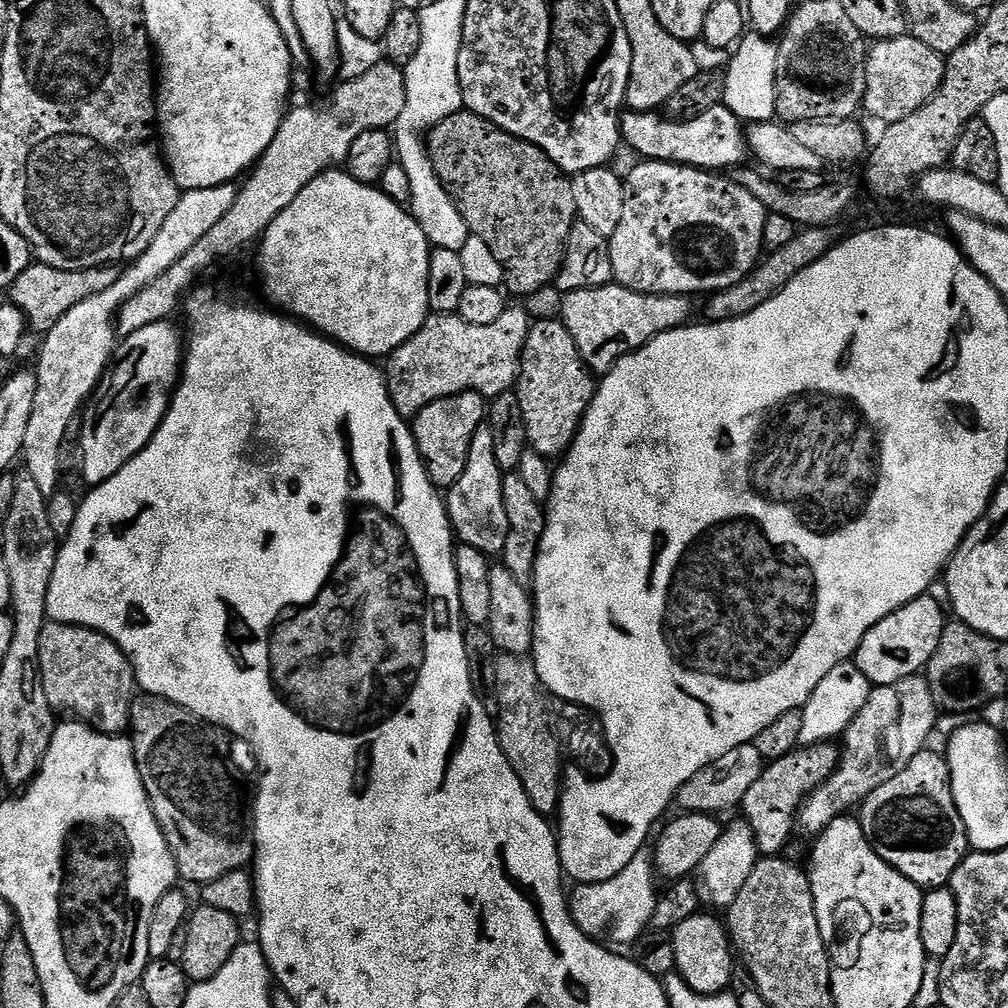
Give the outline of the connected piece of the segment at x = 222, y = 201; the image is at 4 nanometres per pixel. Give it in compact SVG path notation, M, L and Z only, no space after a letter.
M231 183L184 192L177 200L174 210L170 210L166 222L162 222L158 234L154 234L148 249L121 271L114 286L110 286L110 290L102 290L102 294L86 298L86 302L78 302L74 310L66 310L66 314L62 314L62 318L58 318L56 325L43 337L44 345L40 348L40 357L36 360L36 368L34 367L34 404L26 422L22 449L22 461L28 467L33 482L42 491L48 492L47 494L57 491L60 447L68 436L72 419L74 424L112 359L118 343L114 317L119 308L200 242L211 227L222 220L222 214L230 210L230 206L236 201L237 191L237 185Z

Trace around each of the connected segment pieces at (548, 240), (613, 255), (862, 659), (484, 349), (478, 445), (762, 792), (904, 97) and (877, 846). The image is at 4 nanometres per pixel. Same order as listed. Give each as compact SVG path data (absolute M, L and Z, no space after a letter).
M467 110L456 112L450 118L435 124L431 132L427 133L426 147L428 149L428 160L436 172L436 177L440 179L440 184L444 187L445 192L451 196L455 211L462 214L468 232L480 238L490 250L490 254L494 254L494 258L499 262L500 269L504 272L503 287L509 293L512 291L514 295L520 296L519 298L527 298L530 294L549 287L555 281L556 275L560 272L560 266L564 262L566 245L569 243L569 241L567 242L568 235L572 232L572 223L575 225L578 220L571 179L561 172L540 148L535 148L533 144L527 144L526 141L519 140L518 137L511 136L500 128L495 128L488 120L483 120L480 116L475 116L474 113Z
M644 160L637 168L632 168L622 180L624 188L623 200L621 202L621 217L618 218L618 226L614 234L607 237L606 247L608 250L608 261L612 267L612 274L615 283L621 284L623 288L629 288L634 292L645 292L647 296L686 296L696 298L699 292L703 294L715 294L742 282L752 269L760 263L762 259L762 247L764 241L764 227L770 215L768 209L758 202L752 194L745 188L735 184L733 179L720 178L715 171L703 168L691 168L685 164L667 164L661 160Z
M925 594L917 600L906 602L906 606L882 618L862 638L856 647L854 663L869 685L896 684L907 676L915 676L927 669L946 627L944 612L931 596Z
M523 307L506 310L490 326L470 326L455 314L432 314L402 346L388 353L386 385L397 414L414 418L430 402L463 392L500 398L513 391L522 346L528 337L530 317Z
M488 426L477 428L470 442L466 464L458 482L454 482L446 492L448 522L452 526L455 539L461 545L485 554L503 553L508 537L508 519L504 513L504 482L502 469L496 461L497 437Z
M828 742L807 745L773 760L765 765L757 781L746 790L740 811L754 836L759 855L772 858L781 853L779 851L785 846L792 828L794 832L793 820L799 807L813 790L833 775L839 765L839 753L832 747Z
M910 34L896 36L892 40L877 40L871 45L868 52L868 61L862 64L862 108L868 111L876 120L881 120L881 125L887 126L906 118L906 114L914 114L914 110L921 108L927 100L940 88L944 77L942 58L930 46L918 42Z
M931 750L918 753L874 794L859 805L860 829L874 854L921 890L943 888L970 851L964 825L956 814L948 764L943 755Z

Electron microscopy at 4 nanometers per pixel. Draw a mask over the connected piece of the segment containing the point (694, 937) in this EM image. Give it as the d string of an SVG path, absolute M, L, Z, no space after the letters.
M697 914L686 918L686 922L672 929L670 939L676 963L674 972L699 996L718 996L729 991L734 949L728 939L727 927L721 921L719 924L714 917L704 915Z

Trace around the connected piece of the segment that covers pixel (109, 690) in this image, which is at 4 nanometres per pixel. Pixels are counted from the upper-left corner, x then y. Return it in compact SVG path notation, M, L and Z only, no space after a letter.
M45 623L38 638L36 666L40 674L40 690L49 709L57 708L60 712L69 712L72 715L69 717L106 736L123 733L123 728L125 731L129 727L130 701L133 699L132 688L134 689L132 665L124 651L109 636L103 636L92 628L79 628L77 624Z

